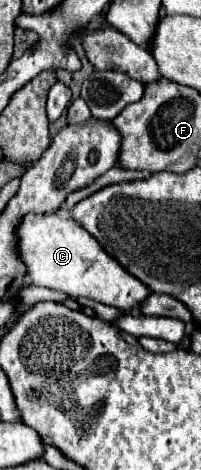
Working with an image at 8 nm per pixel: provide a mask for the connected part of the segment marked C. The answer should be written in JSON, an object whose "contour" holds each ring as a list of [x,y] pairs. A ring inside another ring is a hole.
{"contour":[[[28,213],[16,227],[18,257],[26,267],[32,285],[60,291],[68,297],[86,297],[122,311],[134,309],[144,301],[150,289],[134,279],[116,259],[112,259],[98,241],[88,235],[74,219],[62,219],[58,213]]]}

